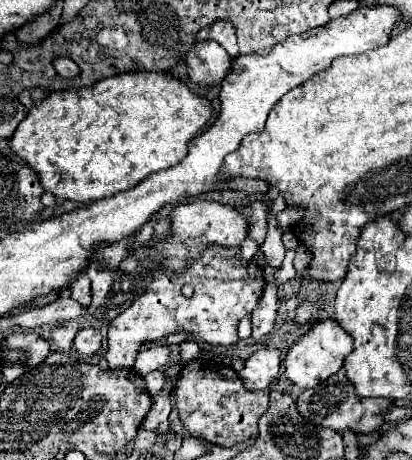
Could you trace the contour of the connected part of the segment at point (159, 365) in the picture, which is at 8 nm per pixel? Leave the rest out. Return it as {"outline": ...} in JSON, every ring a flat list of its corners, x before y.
{"outline":[[157,343,157,345,145,347,145,349,139,351,137,361,135,361,135,369,141,375,147,375,153,369,163,369,169,363,171,363,171,349,169,349,169,345]]}

